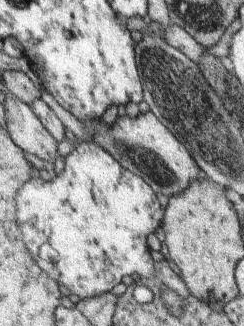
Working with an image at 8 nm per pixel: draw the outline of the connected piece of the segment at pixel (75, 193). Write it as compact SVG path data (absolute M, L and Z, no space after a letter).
M83 142L75 147L75 149L64 159L65 166L60 176L55 176L53 180L47 182L36 174L31 180L27 181L16 194L17 198L17 220L25 238L27 248L31 250L35 262L47 272L54 281L59 285L66 286L71 290L72 294L77 294L81 299L93 298L94 296L102 295L104 292L113 290L117 284L121 283L121 279L125 276L137 274L141 278L152 279L156 276L154 261L149 254L150 249L147 247L147 236L151 232L155 233L161 230L163 225L165 209L161 207L157 199L157 193L134 172L127 170L119 164L112 154L109 154L103 147L96 145L93 142Z

